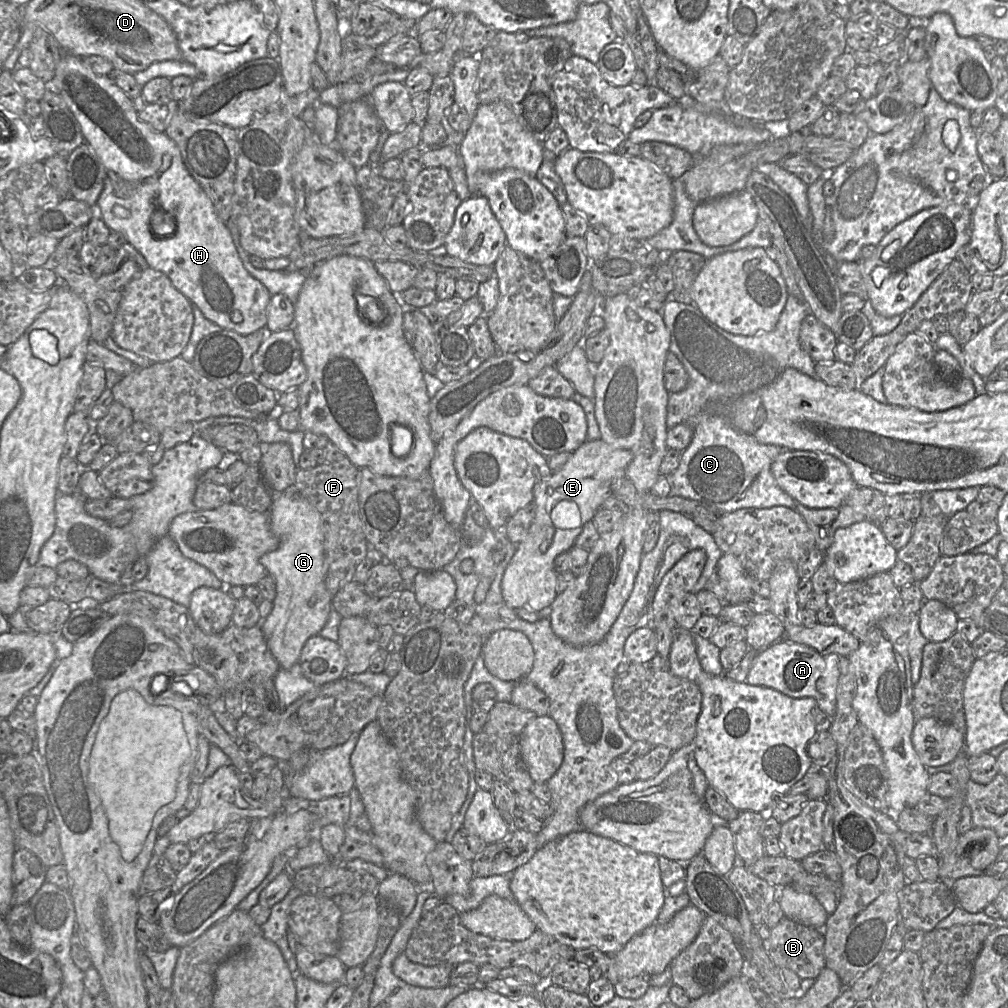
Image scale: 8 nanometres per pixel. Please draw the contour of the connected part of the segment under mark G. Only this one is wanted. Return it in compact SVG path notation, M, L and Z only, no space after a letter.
M287 490L274 496L269 510L270 528L279 540L276 550L261 556L260 563L265 567L276 585L276 596L272 601L270 614L261 621L260 627L267 645L280 668L290 669L298 663L305 642L325 626L332 609L331 594L326 588L326 560L324 555L323 531L321 516L317 509L296 490Z

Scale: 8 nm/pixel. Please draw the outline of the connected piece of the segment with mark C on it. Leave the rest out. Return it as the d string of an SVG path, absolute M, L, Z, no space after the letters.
M669 293L664 303L663 319L671 335L670 352L684 365L689 381L680 392L669 393L666 410L666 425L672 428L688 424L693 429L690 444L682 451L678 467L670 476L670 496L697 500L708 505L712 511L734 512L742 508L764 509L774 506L795 508L797 502L777 484L771 464L783 450L773 444L762 444L737 429L728 418L728 404L735 397L755 391L775 381L787 368L794 368L803 374L815 377L816 362L802 348L800 327L809 313L804 300L789 294L786 305L772 331L760 332L753 336L735 335L710 321L695 304L674 300Z

